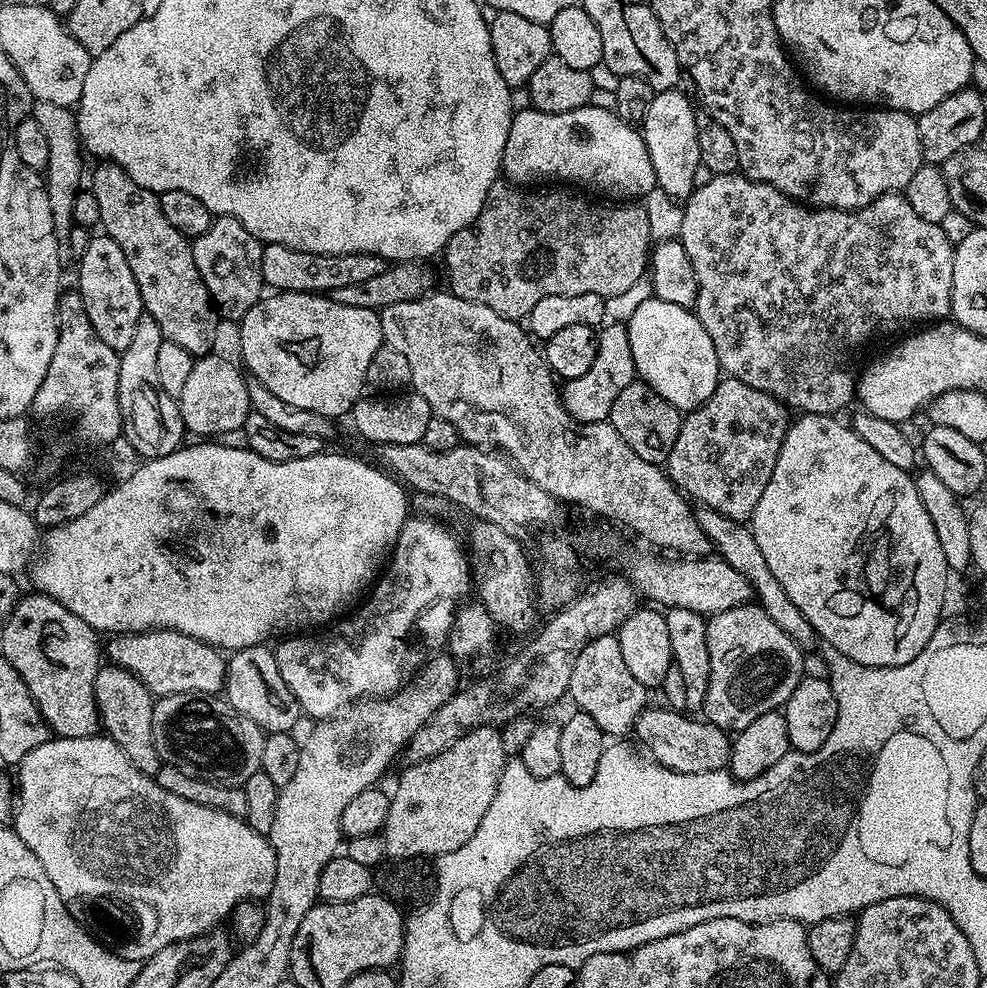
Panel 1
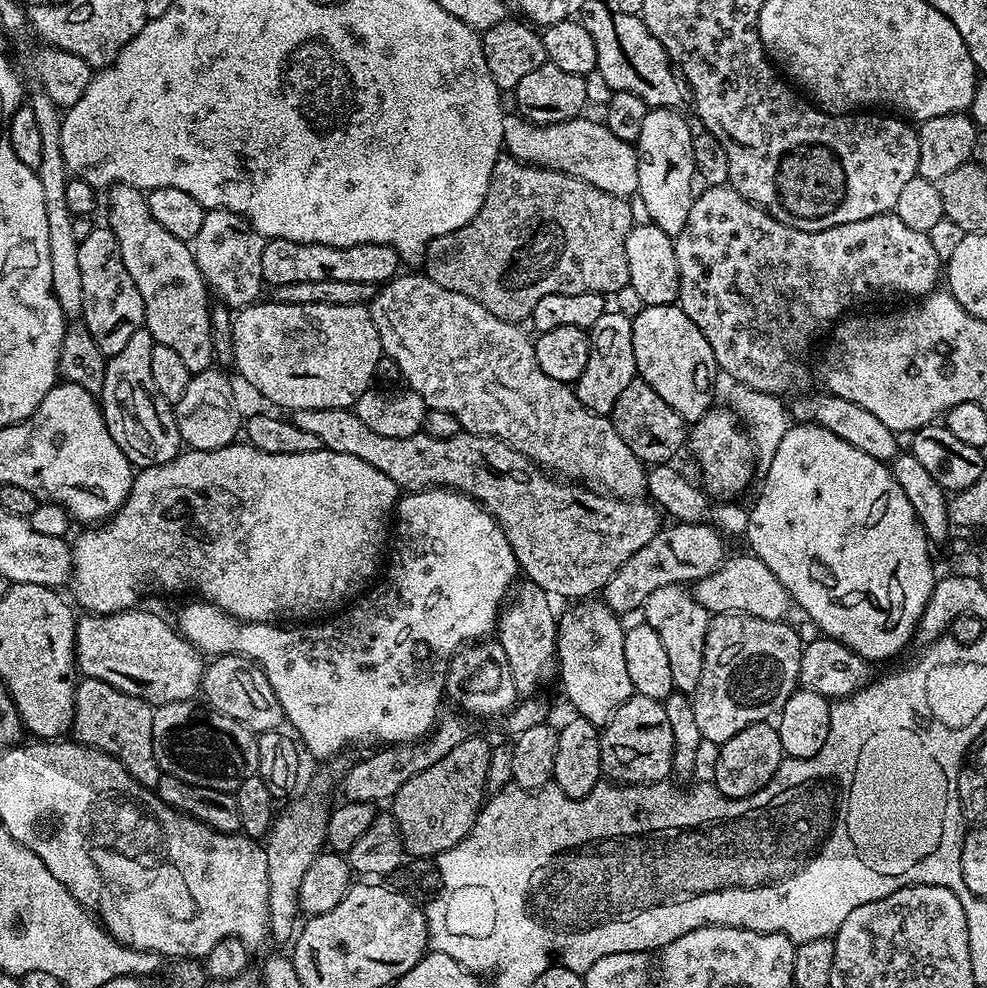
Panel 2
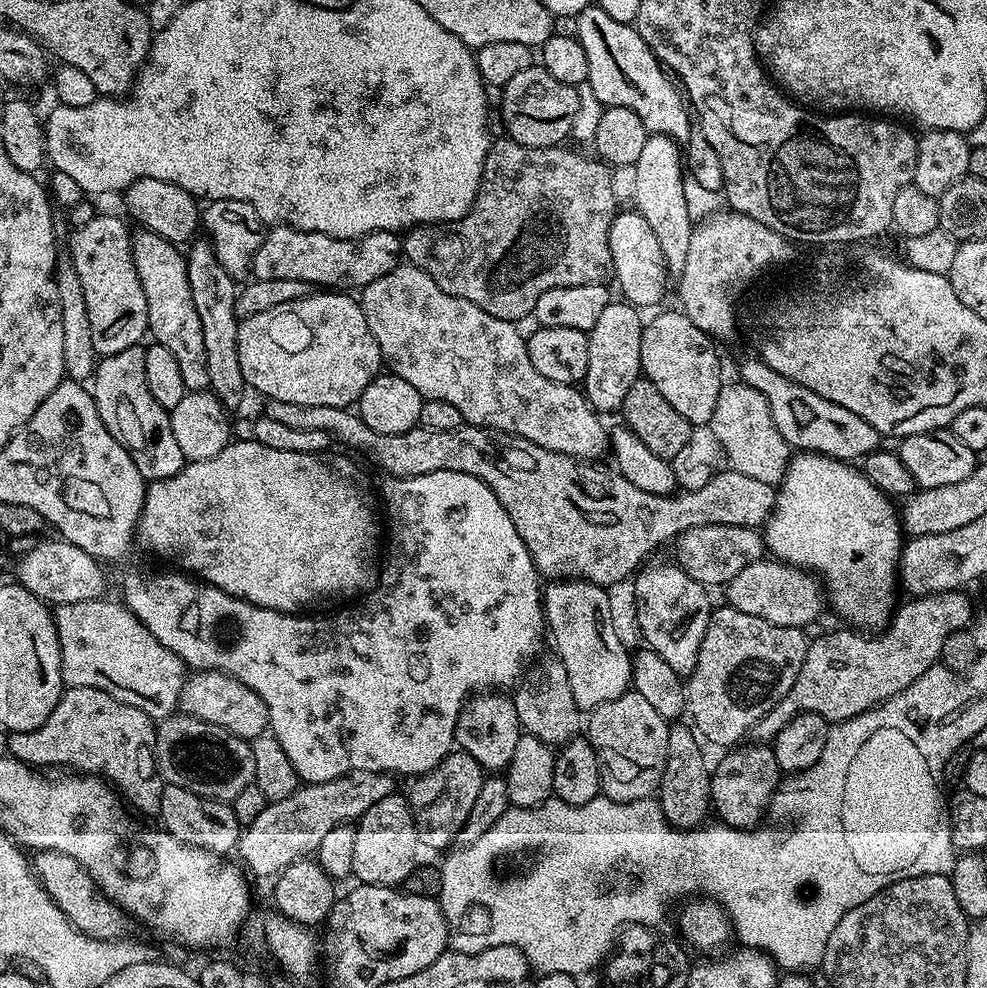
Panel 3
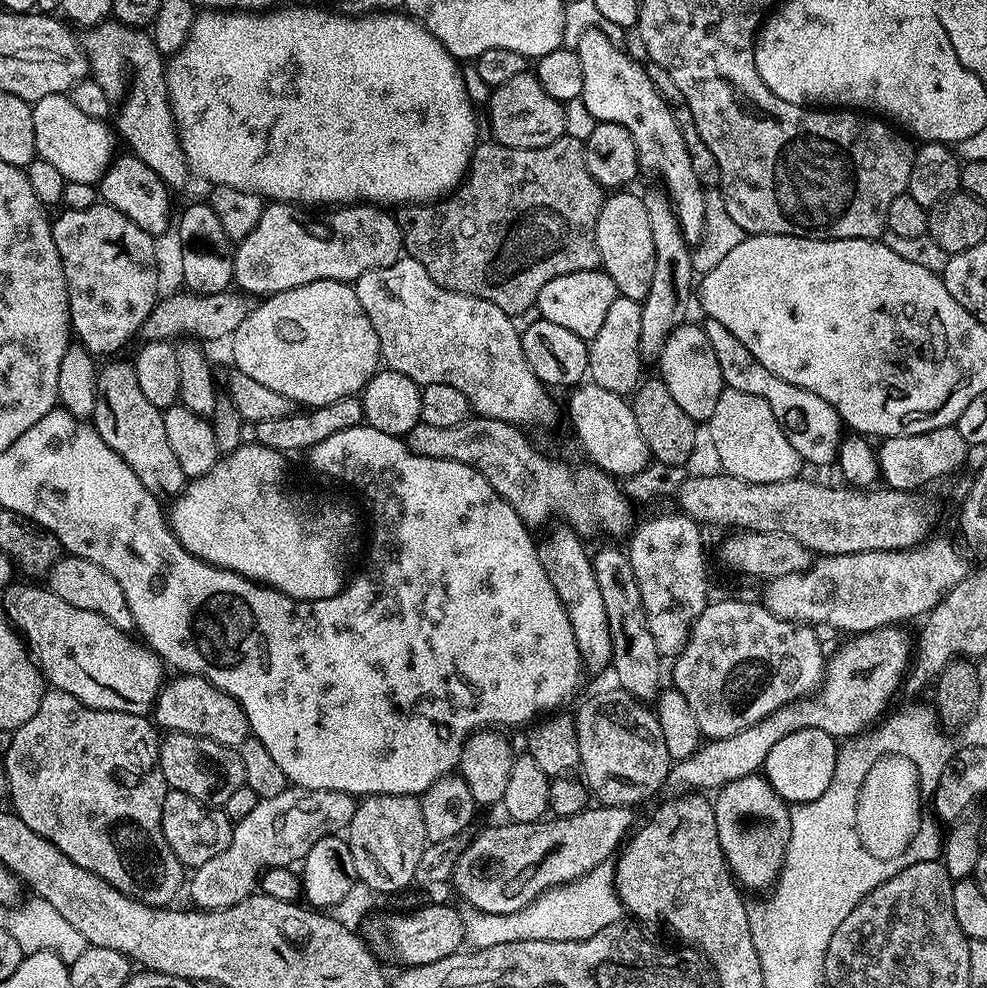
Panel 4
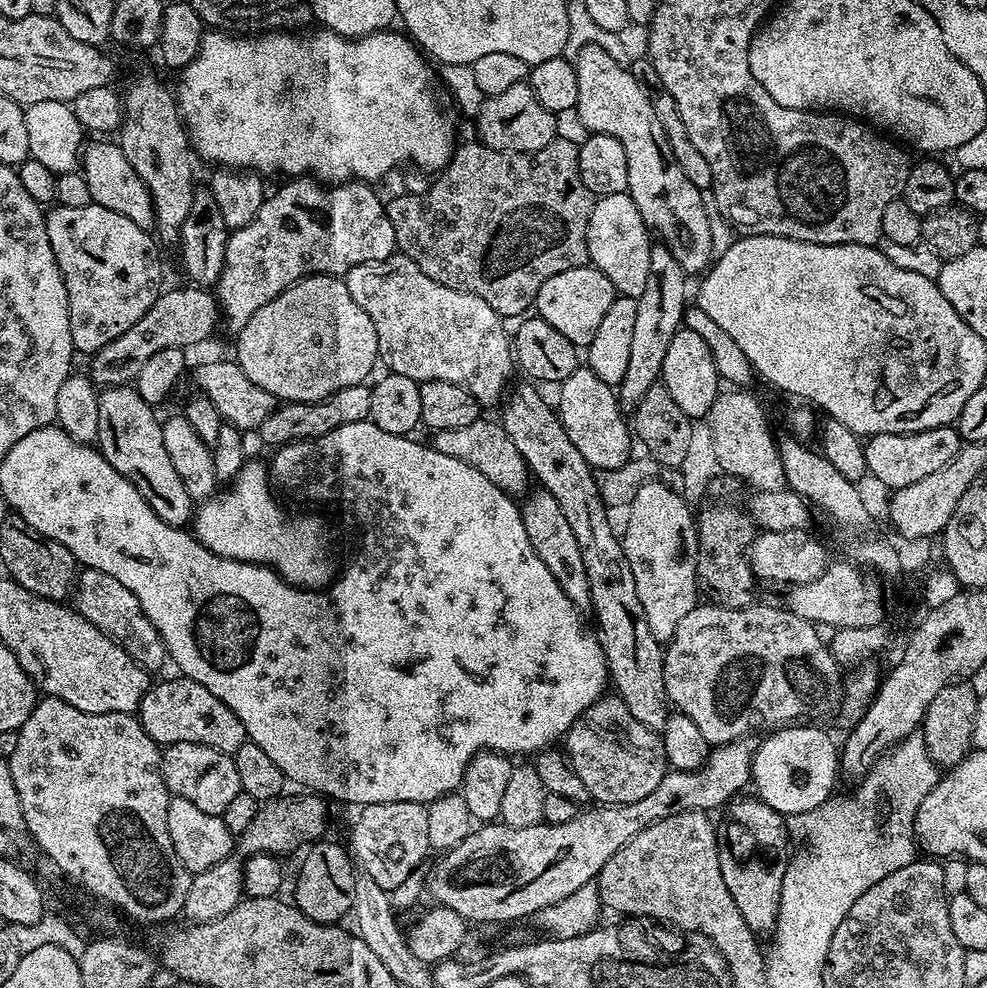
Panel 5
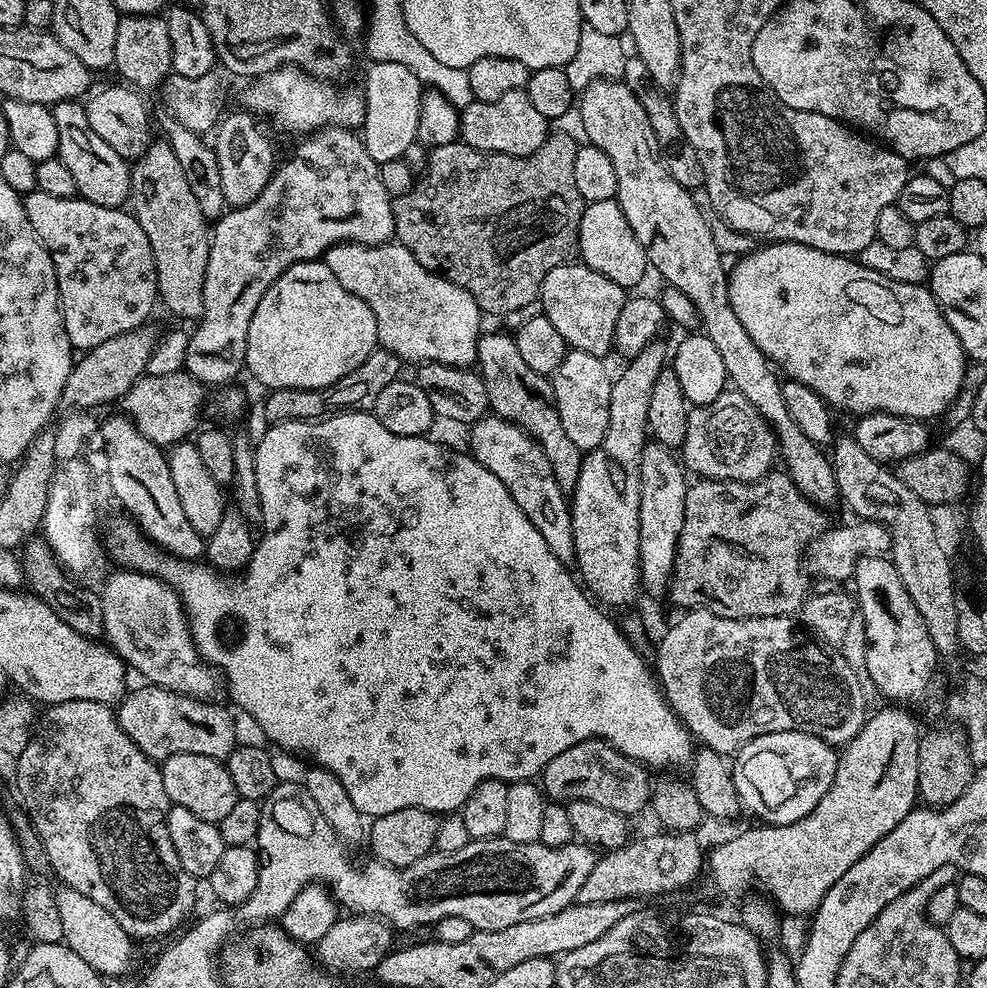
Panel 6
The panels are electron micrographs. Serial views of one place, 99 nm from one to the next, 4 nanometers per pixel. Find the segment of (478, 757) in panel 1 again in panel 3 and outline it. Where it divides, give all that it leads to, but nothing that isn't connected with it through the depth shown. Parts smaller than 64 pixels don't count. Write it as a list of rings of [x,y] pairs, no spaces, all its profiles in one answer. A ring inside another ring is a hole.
[[[453,750],[424,775],[415,777],[412,789],[406,792],[408,804],[412,807],[414,822],[421,845],[427,848],[444,848],[455,841],[470,810],[477,801],[478,790],[486,777],[484,769],[474,762],[465,752]]]

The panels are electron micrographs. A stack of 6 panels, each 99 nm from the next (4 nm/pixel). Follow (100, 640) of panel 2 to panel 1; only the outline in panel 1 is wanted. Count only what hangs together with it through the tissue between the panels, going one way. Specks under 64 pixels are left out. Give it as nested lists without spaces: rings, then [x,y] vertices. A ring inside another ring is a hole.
[[[154,628],[151,632],[116,634],[106,644],[106,656],[117,668],[134,674],[152,691],[153,697],[170,694],[216,694],[224,687],[226,656],[213,644],[202,642],[193,636],[175,632],[169,628]]]

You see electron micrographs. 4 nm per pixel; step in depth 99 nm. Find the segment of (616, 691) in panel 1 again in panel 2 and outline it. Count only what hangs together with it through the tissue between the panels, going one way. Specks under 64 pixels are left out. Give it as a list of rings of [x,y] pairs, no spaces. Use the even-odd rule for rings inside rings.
[[[576,602],[568,613],[558,620],[556,634],[556,659],[558,661],[558,684],[564,687],[564,696],[572,703],[572,712],[586,718],[591,724],[603,726],[608,719],[632,695],[630,673],[626,670],[626,646],[624,645],[625,625],[620,625],[621,617],[603,602]]]

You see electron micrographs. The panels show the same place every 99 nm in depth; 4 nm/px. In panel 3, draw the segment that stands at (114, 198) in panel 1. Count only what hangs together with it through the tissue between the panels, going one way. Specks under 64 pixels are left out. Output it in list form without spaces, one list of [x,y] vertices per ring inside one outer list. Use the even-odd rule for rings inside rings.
[[[136,230],[132,232],[132,257],[138,270],[138,282],[142,282],[142,294],[146,294],[151,339],[174,354],[182,373],[182,382],[186,382],[188,391],[205,391],[210,382],[210,373],[206,371],[206,346],[202,346],[202,321],[198,319],[198,310],[194,310],[190,280],[186,278],[188,262],[185,253],[158,234]]]

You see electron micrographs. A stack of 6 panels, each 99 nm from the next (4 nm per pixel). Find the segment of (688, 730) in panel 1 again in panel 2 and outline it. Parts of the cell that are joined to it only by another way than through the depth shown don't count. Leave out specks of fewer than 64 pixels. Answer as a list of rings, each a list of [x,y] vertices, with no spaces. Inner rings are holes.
[[[634,694],[622,706],[618,706],[618,710],[608,719],[608,723],[603,725],[600,733],[600,767],[609,781],[621,786],[664,782],[673,775],[672,731],[661,701]]]

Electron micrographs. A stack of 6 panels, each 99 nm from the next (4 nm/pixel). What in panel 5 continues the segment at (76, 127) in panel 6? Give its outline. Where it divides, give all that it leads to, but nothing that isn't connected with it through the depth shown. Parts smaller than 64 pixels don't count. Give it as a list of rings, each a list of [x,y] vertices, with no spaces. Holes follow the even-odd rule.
[[[92,138],[92,141],[89,144],[87,141],[82,148],[82,171],[86,178],[86,186],[90,186],[92,203],[130,218],[130,222],[134,222],[140,228],[155,229],[156,215],[152,210],[152,196],[149,195],[148,188],[145,187],[142,178],[138,178],[134,166],[130,166],[119,143],[107,144],[104,140],[107,139]]]

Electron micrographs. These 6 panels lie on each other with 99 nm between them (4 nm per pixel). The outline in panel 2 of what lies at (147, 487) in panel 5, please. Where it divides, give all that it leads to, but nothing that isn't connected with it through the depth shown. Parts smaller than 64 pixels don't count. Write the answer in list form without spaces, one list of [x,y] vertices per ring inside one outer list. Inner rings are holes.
[[[141,326],[126,342],[126,347],[118,354],[107,357],[104,365],[104,381],[98,393],[100,411],[110,430],[110,438],[118,442],[122,454],[137,469],[165,464],[180,455],[182,441],[178,434],[178,422],[173,405],[158,394],[150,371],[156,339],[150,330]]]

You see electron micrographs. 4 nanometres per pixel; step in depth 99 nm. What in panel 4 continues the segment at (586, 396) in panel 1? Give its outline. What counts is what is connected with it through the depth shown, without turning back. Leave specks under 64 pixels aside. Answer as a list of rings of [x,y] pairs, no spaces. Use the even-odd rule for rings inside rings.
[[[617,295],[616,301],[610,305],[610,311],[602,321],[602,330],[598,330],[598,334],[588,346],[588,376],[591,383],[597,384],[602,390],[608,390],[623,397],[635,393],[642,380],[642,375],[640,376],[641,334],[641,301]]]

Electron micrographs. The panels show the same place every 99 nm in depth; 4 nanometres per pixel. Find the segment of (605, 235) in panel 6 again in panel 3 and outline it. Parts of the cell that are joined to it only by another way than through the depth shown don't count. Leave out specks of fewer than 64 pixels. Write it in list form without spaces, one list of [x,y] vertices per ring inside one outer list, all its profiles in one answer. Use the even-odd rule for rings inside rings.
[[[617,211],[610,226],[610,254],[614,280],[616,276],[616,284],[624,295],[621,297],[640,310],[654,307],[668,288],[670,273],[668,267],[664,265],[662,246],[658,246],[658,237],[654,234],[654,230],[650,230],[650,225],[646,223],[646,218],[642,218],[640,212]]]

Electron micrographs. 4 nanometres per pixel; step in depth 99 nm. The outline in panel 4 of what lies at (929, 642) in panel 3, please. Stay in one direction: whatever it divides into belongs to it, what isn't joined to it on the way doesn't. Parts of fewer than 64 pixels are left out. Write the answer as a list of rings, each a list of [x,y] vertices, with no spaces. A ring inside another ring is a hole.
[[[900,626],[874,628],[845,639],[848,641],[833,656],[831,653],[827,657],[822,679],[814,694],[783,704],[756,724],[738,730],[738,734],[709,739],[708,745],[705,743],[694,755],[681,761],[683,778],[702,787],[699,789],[719,790],[731,780],[763,769],[766,754],[770,754],[770,750],[774,750],[774,742],[782,742],[786,734],[813,728],[826,730],[826,734],[837,738],[852,738],[875,725],[885,711],[883,708],[891,702],[896,687],[901,687],[914,656],[913,641],[908,641],[902,629]]]

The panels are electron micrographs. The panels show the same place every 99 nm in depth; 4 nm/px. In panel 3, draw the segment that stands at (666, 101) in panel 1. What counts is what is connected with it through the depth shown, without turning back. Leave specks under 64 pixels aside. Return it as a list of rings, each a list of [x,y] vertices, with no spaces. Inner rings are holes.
[[[649,135],[646,146],[642,146],[642,155],[634,166],[636,172],[635,211],[646,218],[650,230],[658,237],[658,246],[662,246],[664,265],[673,277],[679,278],[682,266],[686,266],[686,254],[690,251],[690,238],[694,219],[687,210],[685,196],[686,168],[682,163],[682,148],[677,141],[668,136]]]

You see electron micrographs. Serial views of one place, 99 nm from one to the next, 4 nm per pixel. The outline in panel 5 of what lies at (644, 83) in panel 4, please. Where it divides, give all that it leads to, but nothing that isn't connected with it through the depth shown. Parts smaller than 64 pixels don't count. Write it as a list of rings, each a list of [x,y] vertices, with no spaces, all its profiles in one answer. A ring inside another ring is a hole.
[[[596,46],[582,49],[574,58],[574,63],[578,74],[578,102],[574,109],[575,115],[580,115],[580,120],[588,127],[589,133],[601,132],[610,138],[619,139],[626,154],[627,193],[638,206],[644,224],[655,233],[658,240],[660,235],[659,243],[668,249],[685,274],[700,271],[703,273],[714,260],[708,210],[704,208],[701,189],[696,188],[694,182],[690,182],[690,178],[682,174],[682,166],[678,166],[670,150],[666,130],[662,130],[662,122],[658,122],[658,114],[654,114],[654,106],[648,97],[647,88],[642,87],[638,78],[634,78],[634,74],[625,65],[614,62],[610,54]]]

